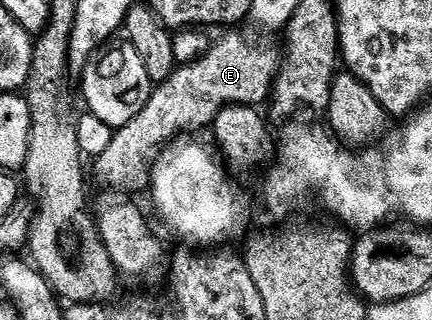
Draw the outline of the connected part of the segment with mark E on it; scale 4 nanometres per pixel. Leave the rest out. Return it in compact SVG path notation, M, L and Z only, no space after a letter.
M238 31L223 32L226 34L201 57L179 64L171 77L151 92L144 111L132 123L117 129L108 151L93 162L102 187L125 195L135 195L141 189L143 192L149 186L154 165L181 133L213 126L217 113L227 105L262 107L271 100L274 80L284 64L283 54L266 41L249 41L244 34L234 32Z

